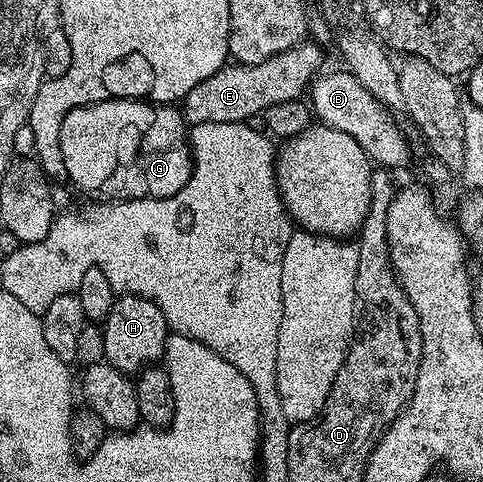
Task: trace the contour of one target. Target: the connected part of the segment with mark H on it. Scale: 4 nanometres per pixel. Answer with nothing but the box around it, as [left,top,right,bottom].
[101,294,168,376]

